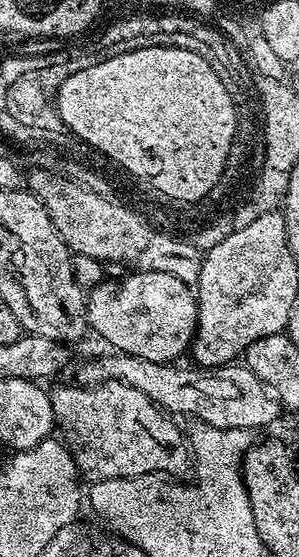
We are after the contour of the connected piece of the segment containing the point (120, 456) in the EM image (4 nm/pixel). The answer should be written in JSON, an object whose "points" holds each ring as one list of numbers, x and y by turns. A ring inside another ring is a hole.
{"points":[[105,380,92,386,61,384,49,392,49,397,53,423,59,432,61,428,60,435,67,441,77,471,84,479,86,476,86,481,154,474,181,478,185,471,190,471,191,452,186,437,181,437,173,421,176,419,153,404,147,394,118,380]]}

